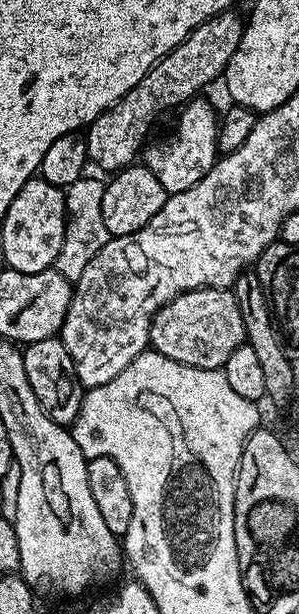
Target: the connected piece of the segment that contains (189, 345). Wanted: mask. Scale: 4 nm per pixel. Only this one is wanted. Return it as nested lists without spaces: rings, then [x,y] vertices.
[[[199,288],[188,290],[171,301],[160,306],[149,325],[149,346],[156,353],[167,356],[179,364],[187,364],[204,370],[220,370],[227,364],[227,356],[235,352],[235,348],[246,345],[243,312],[239,312],[239,304],[235,300],[232,289]]]

